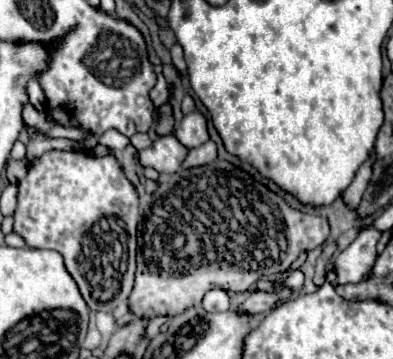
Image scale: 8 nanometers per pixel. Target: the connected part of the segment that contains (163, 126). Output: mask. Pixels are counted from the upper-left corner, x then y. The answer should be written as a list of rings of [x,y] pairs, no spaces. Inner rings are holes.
[[[166,102],[166,104],[160,108],[160,118],[156,120],[156,130],[158,130],[158,134],[170,134],[172,128],[174,128],[172,106],[170,106],[170,102]]]

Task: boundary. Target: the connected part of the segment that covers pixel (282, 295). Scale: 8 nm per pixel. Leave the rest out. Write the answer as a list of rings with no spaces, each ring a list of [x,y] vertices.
[[[282,290],[278,294],[274,292],[252,292],[238,308],[236,312],[240,314],[246,314],[246,316],[256,316],[256,314],[268,314],[276,302],[282,302],[282,300],[288,300],[290,298],[290,290]]]

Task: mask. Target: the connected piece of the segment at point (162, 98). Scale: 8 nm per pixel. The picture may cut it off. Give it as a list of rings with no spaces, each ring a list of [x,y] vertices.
[[[162,74],[158,75],[156,85],[150,91],[150,98],[156,108],[160,107],[169,97],[168,84]]]

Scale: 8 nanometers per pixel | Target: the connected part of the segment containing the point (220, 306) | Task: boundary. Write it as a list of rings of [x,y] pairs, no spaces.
[[[210,290],[204,296],[202,306],[206,312],[224,312],[224,310],[230,310],[230,298],[224,290]]]

